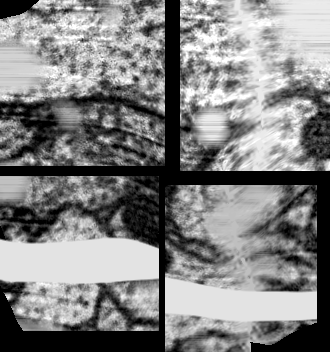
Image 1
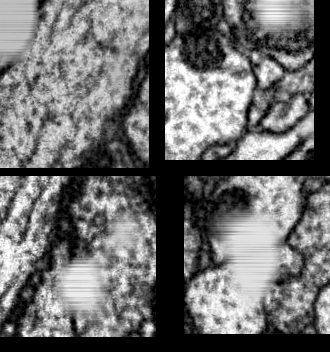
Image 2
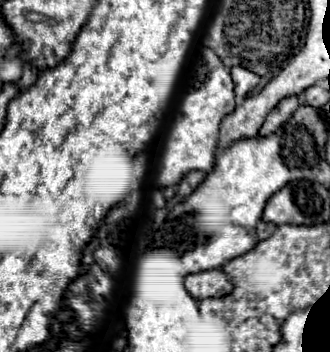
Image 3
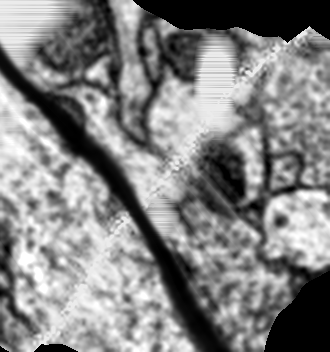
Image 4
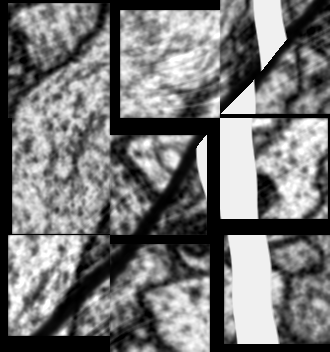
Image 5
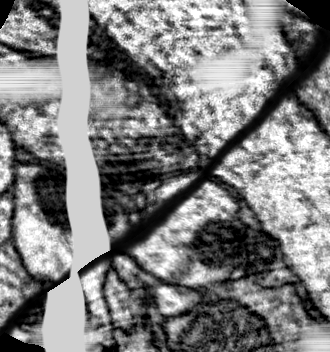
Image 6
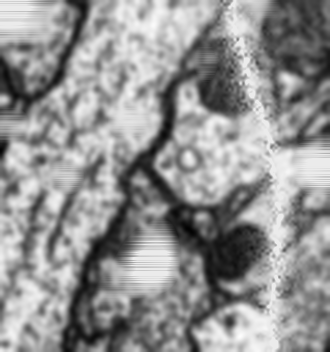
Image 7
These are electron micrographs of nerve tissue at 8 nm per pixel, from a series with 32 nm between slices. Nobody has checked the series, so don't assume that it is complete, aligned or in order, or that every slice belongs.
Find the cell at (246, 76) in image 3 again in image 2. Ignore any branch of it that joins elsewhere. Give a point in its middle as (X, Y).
(269, 74)

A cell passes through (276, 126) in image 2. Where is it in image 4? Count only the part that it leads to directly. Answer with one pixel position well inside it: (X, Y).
(149, 39)

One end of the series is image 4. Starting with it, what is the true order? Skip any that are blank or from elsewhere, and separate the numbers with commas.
4, 3, 7, 5, 1, 6, 2

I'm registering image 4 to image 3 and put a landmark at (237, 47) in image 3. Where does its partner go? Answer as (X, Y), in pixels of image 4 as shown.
(70, 60)

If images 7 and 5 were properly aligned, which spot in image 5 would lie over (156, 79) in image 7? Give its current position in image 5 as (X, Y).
(190, 79)

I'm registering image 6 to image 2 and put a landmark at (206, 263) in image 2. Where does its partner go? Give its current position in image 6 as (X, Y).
(18, 152)

